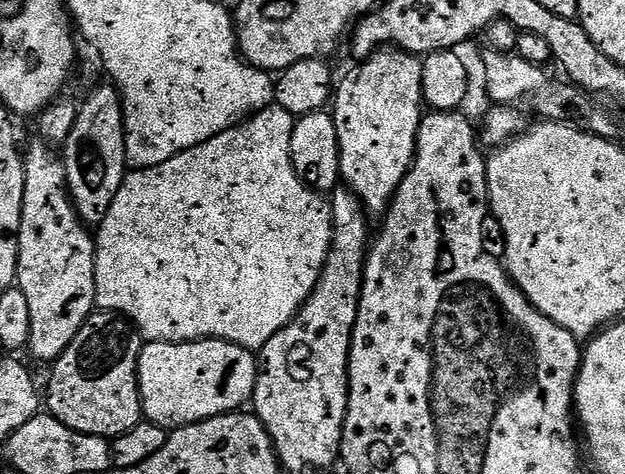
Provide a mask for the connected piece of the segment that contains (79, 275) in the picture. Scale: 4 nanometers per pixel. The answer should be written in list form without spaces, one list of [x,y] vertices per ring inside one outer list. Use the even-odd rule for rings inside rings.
[[[43,143],[29,151],[24,163],[24,198],[22,199],[22,219],[20,220],[20,250],[16,280],[26,303],[30,307],[30,339],[27,352],[32,352],[36,361],[51,363],[60,358],[62,351],[70,347],[74,335],[88,321],[96,309],[96,242],[89,232],[68,196],[68,184],[64,178],[61,158],[56,157],[51,148]]]

